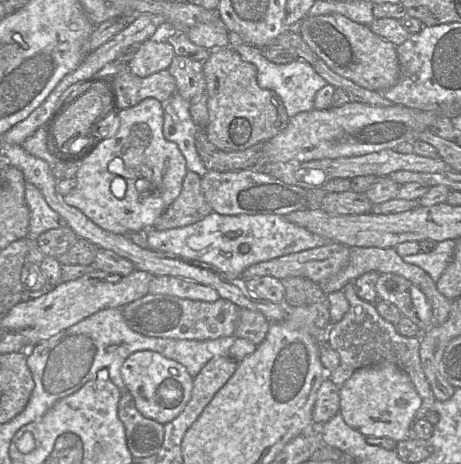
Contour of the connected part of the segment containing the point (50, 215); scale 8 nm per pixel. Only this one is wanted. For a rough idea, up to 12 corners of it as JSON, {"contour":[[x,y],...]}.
{"contour":[[27,182],[29,209],[26,238],[36,241],[60,227],[60,215],[41,191]]}

